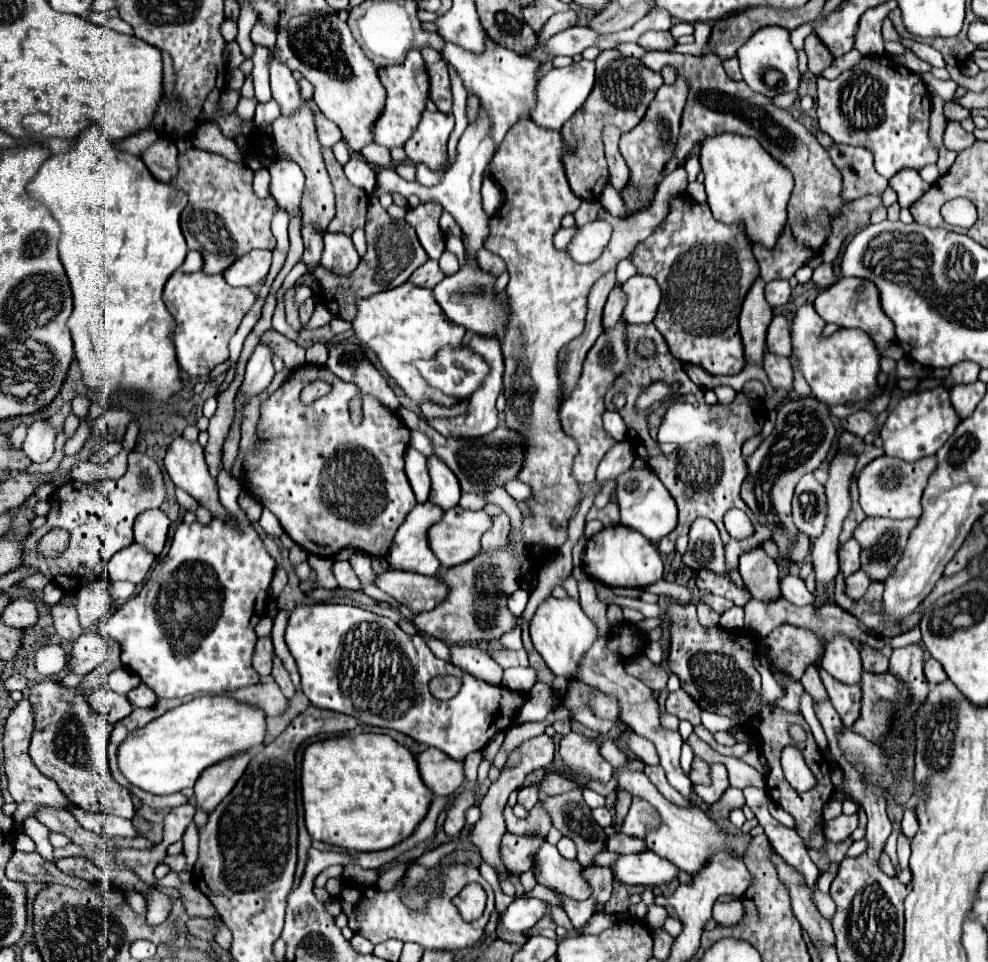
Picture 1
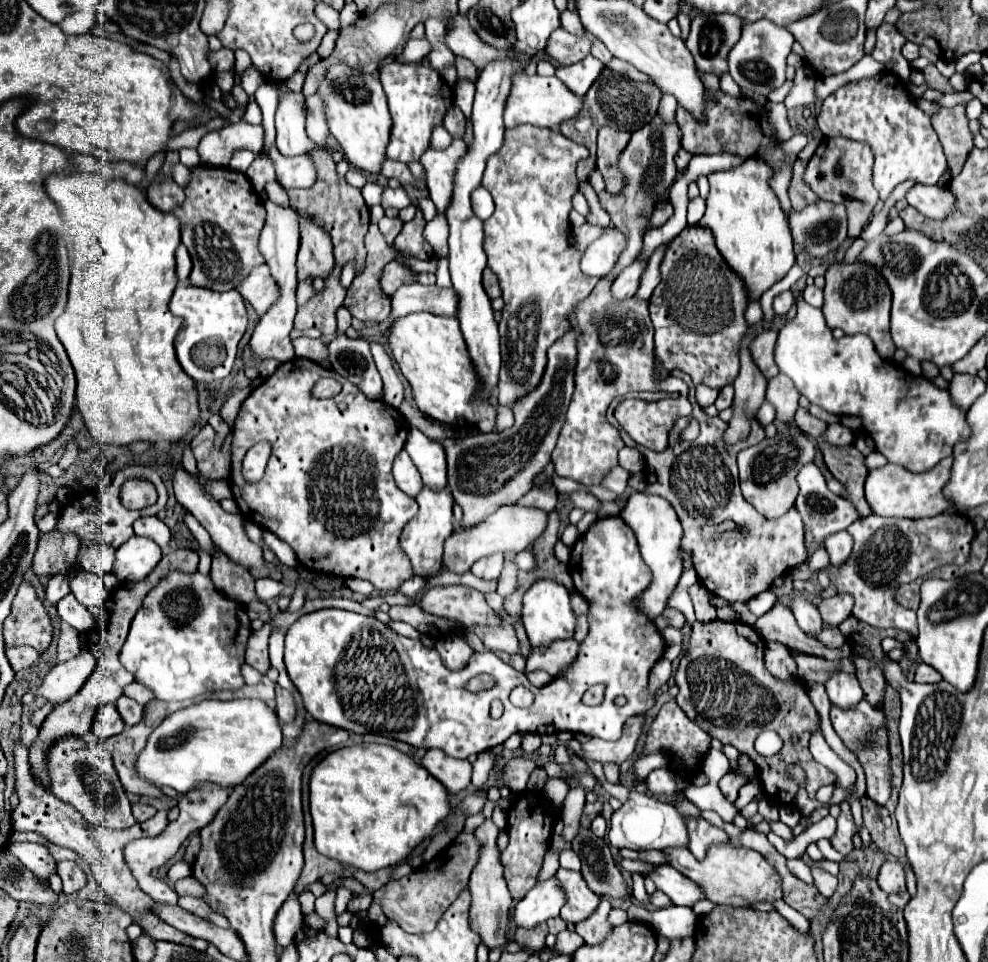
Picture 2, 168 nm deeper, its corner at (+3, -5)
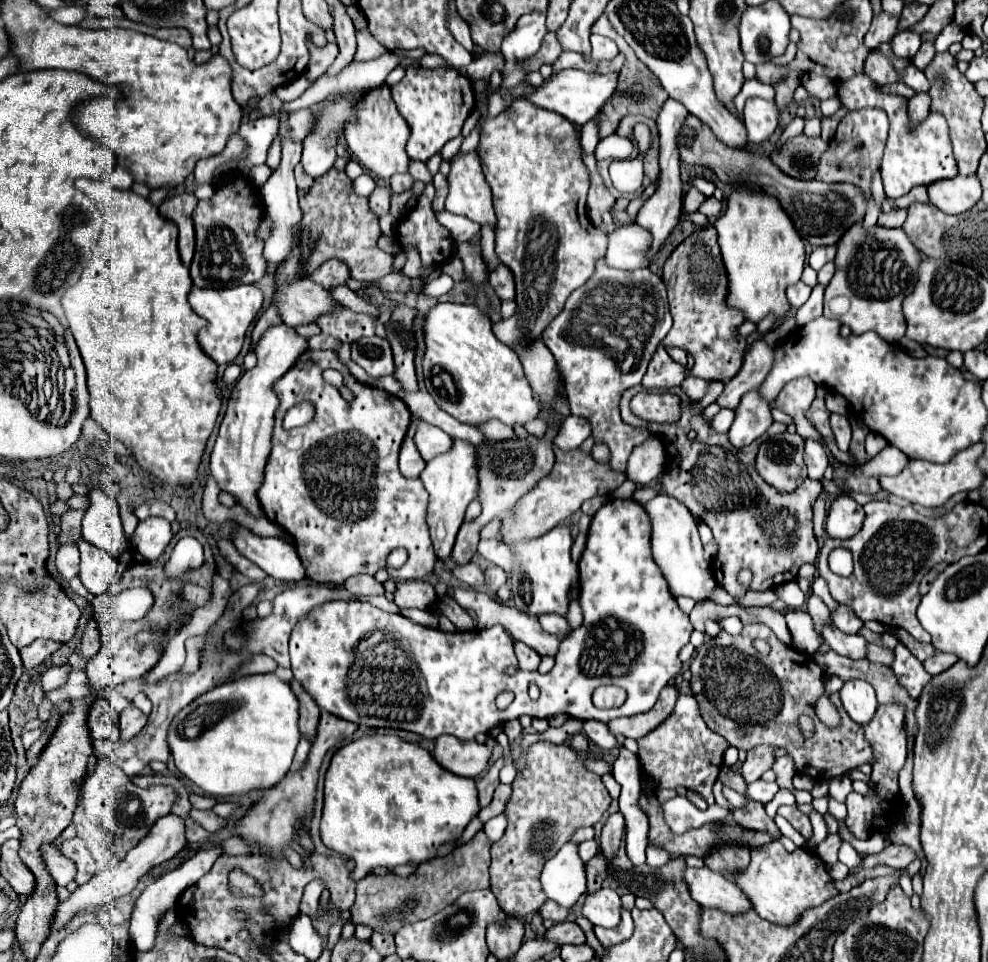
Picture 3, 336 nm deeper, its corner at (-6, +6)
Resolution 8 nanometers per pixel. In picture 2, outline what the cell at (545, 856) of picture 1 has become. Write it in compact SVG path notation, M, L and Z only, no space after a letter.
M560 868L556 872L556 878L560 880L568 902L562 908L562 920L578 924L582 920L586 920L600 904L600 896L596 896L584 882L580 872L570 872Z

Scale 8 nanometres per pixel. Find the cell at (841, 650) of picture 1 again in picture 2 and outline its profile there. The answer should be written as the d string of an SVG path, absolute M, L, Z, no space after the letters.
M836 672L830 676L830 680L826 682L826 692L832 706L842 710L854 708L864 698L858 678L854 674L844 674L844 672Z

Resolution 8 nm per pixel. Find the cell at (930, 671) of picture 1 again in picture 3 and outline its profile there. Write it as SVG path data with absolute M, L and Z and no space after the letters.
M937 653L937 655L929 657L929 659L923 663L923 667L925 667L925 671L927 671L929 675L939 675L939 673L947 671L951 665L955 665L955 661L957 661L955 655L949 655L949 653Z

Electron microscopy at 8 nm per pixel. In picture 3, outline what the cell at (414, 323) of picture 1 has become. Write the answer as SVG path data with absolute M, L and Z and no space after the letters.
M439 303L423 319L425 385L435 403L467 425L499 419L507 425L525 425L539 413L533 389L523 373L523 365L513 349L499 343L491 331L491 321L483 319L467 303Z

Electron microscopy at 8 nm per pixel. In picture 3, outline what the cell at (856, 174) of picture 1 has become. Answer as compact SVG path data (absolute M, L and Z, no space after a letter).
M867 109L867 111L855 111L855 113L847 113L839 127L835 137L831 139L827 151L821 155L817 167L817 179L825 181L825 183L851 183L857 189L861 189L865 201L871 201L871 179L873 173L879 169L881 165L881 157L885 151L885 143L887 143L887 115L883 115L883 111L879 109Z

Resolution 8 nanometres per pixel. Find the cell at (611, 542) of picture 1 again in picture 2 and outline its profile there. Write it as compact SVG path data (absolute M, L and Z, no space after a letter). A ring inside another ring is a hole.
M620 516L598 518L572 546L572 558L568 562L568 570L572 574L574 586L580 596L588 602L588 636L580 642L578 658L570 664L566 674L560 674L550 684L536 688L528 682L522 672L516 672L506 662L502 662L494 652L474 652L470 662L460 670L450 670L444 666L436 648L426 648L420 640L398 636L386 624L378 622L374 616L362 616L348 610L318 610L304 614L294 622L286 632L286 648L284 648L284 664L286 672L302 696L306 712L324 724L334 724L336 728L344 728L356 734L382 734L396 740L402 740L414 748L440 748L452 758L468 758L470 754L480 754L490 750L514 732L532 732L532 734L558 734L568 730L572 734L588 734L604 740L618 740L622 734L622 726L626 718L648 712L656 694L646 694L648 676L654 664L666 652L666 640L658 632L656 624L646 618L634 604L642 598L644 590L652 580L650 568L644 564L636 536L632 528ZM482 672L488 672L496 678L496 686L486 692L470 692L466 690L466 682ZM592 684L602 684L604 700L600 706L584 706L582 696ZM516 686L526 686L534 692L536 700L532 708L522 710L514 708L508 700L508 694ZM624 694L626 704L622 708L614 706L614 698ZM498 698L504 704L504 714L498 720L490 718L490 702Z

